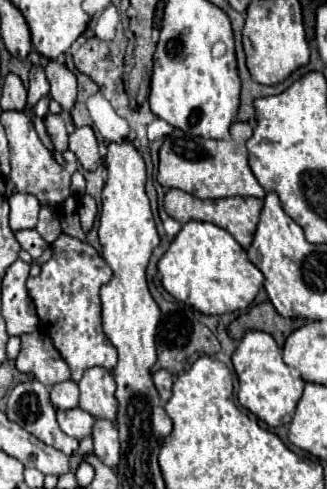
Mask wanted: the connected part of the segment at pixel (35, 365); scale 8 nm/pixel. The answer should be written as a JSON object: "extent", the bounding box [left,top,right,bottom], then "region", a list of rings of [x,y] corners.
{"extent":[16,330,70,386],"region":[[[38,330],[22,334],[22,348],[16,358],[16,368],[26,374],[34,374],[44,386],[54,386],[70,378],[68,364],[60,358],[56,346],[48,336],[42,336]]]}

